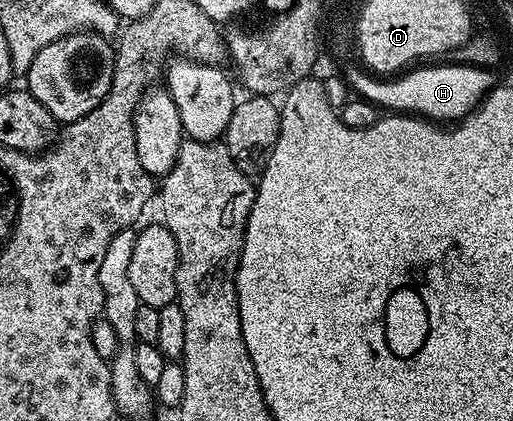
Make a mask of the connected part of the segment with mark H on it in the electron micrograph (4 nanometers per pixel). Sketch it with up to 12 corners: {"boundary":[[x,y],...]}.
{"boundary":[[455,64],[351,89],[385,111],[459,120],[493,89],[491,69]]}

